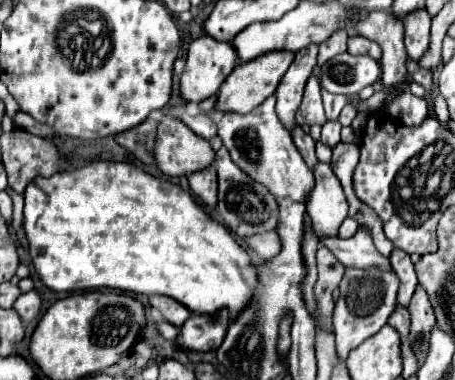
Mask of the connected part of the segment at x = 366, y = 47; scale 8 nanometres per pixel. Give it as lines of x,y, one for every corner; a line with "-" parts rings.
351,36
351,38
349,38
349,48
347,48
347,52
351,52
351,54
367,54
367,56
371,56
373,60
379,60
379,58
381,58
379,46
377,46
375,42
363,38
363,36

